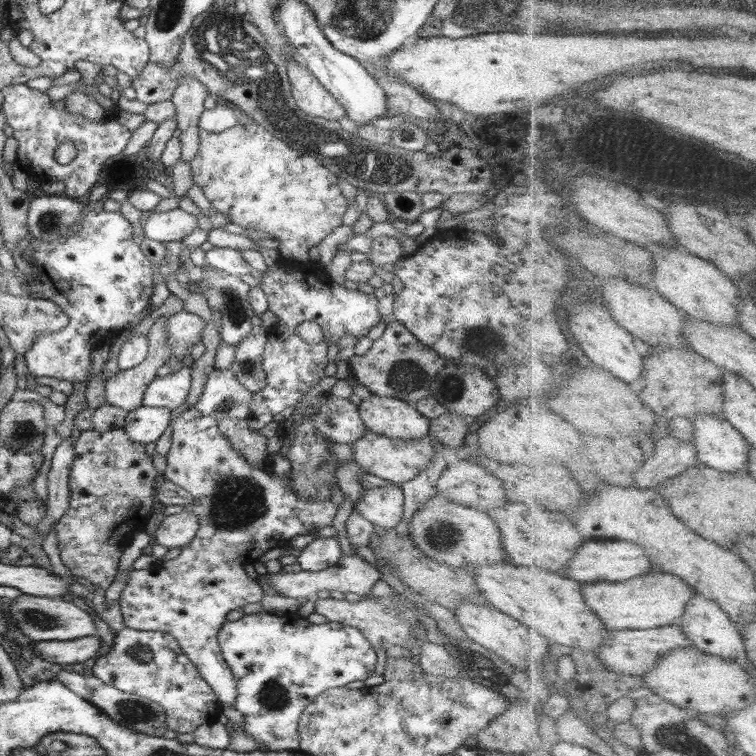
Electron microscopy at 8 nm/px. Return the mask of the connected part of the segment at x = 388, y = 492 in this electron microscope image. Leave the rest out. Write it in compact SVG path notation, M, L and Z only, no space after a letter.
M394 483L369 488L354 509L375 527L395 529L403 515L404 495L402 489Z

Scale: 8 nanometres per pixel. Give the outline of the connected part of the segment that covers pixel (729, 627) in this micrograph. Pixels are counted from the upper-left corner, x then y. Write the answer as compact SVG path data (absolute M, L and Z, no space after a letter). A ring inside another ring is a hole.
M697 593L696 599L688 607L680 624L684 627L687 635L695 640L695 645L707 653L737 660L747 652L747 640L744 638L744 634L737 623L732 620L730 613L726 612L717 600L710 600Z

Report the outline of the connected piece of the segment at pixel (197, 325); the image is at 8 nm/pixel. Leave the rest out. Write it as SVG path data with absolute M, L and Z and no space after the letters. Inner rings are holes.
M185 309L166 319L166 336L172 352L167 364L172 368L172 372L178 372L194 364L195 360L188 354L190 354L190 348L202 340L204 326L206 326L204 318Z

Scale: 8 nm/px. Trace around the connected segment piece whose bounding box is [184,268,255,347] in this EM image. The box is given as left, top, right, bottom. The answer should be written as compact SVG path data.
M205 270L205 276L198 282L188 282L187 289L191 292L202 293L208 301L210 310L215 310L221 314L220 336L222 342L230 346L238 346L244 337L250 334L253 326L250 318L255 314L249 302L251 287L239 277L224 273L223 271Z

